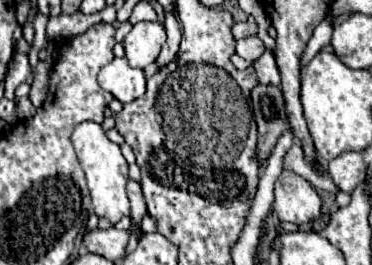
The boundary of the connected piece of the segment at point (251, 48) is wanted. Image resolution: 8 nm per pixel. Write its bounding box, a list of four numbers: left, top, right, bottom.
[237,36,265,62]

